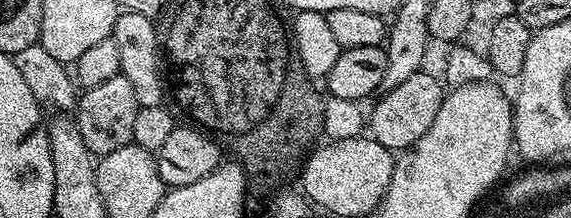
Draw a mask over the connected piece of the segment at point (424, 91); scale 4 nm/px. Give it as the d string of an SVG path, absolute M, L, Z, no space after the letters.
M426 70L418 71L409 77L397 89L389 89L389 93L379 95L374 100L375 108L369 111L369 135L381 145L388 147L393 153L402 153L414 147L425 133L429 133L429 125L433 125L437 117L437 109L441 109L445 87Z

